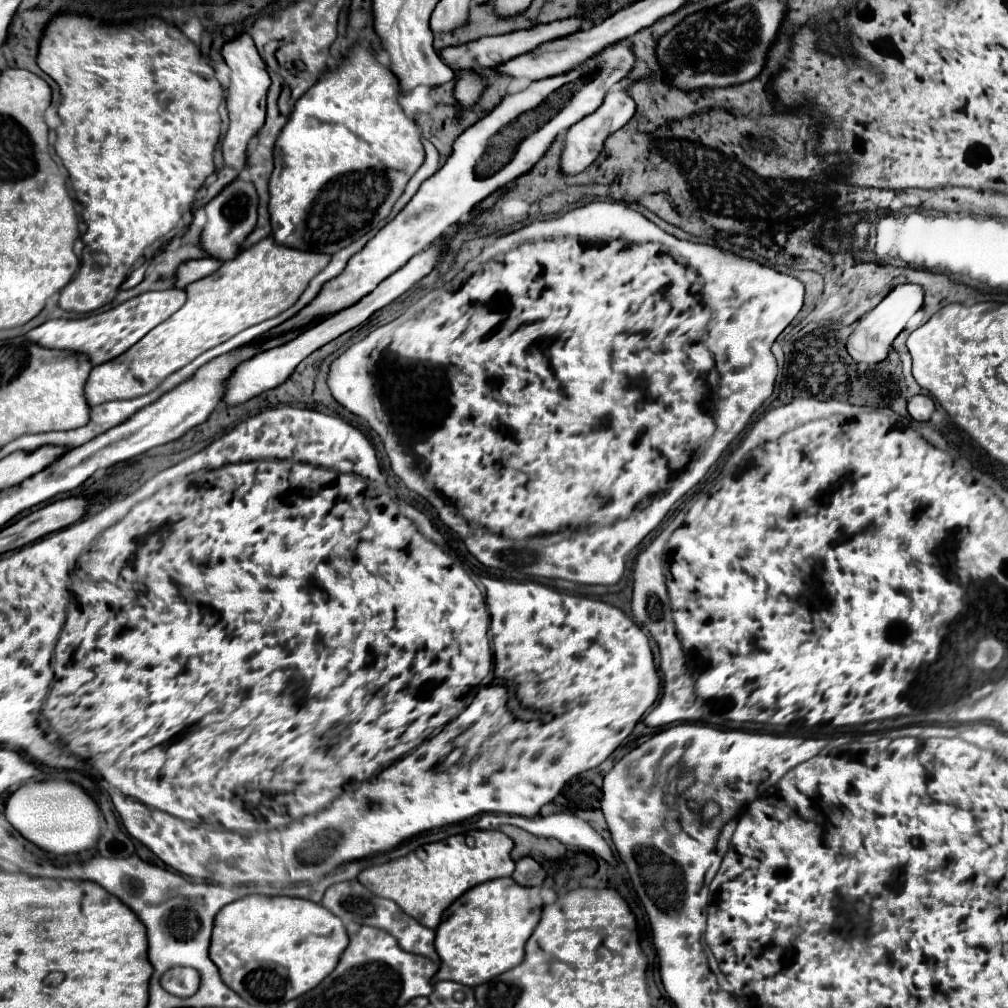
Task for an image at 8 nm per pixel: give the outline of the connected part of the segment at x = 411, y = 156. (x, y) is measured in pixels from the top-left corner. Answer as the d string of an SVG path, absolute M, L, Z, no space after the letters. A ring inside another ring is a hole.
M354 46L336 70L326 72L322 82L296 102L290 122L286 122L276 140L274 172L268 182L272 238L280 246L332 256L376 228L390 214L406 182L424 158L420 132L414 120L402 112L398 94L396 76L370 50Z

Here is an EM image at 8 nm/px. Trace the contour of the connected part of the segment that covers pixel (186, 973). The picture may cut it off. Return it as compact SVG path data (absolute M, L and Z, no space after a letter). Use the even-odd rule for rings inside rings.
M174 968L162 976L162 988L176 996L190 996L200 986L200 976L192 968Z

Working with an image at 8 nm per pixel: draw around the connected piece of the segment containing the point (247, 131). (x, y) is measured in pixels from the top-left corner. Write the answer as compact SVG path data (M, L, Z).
M242 34L240 38L228 42L222 48L222 56L224 56L228 68L230 68L230 78L232 78L230 88L228 88L228 96L226 96L226 108L228 108L230 124L228 124L228 132L226 132L226 136L222 140L224 166L216 174L216 180L206 188L206 196L200 202L196 202L198 206L208 204L212 198L216 198L222 192L222 188L226 188L230 182L234 182L238 178L238 174L246 166L246 146L254 138L254 134L264 126L266 92L270 88L270 76L266 72L266 66L262 62L262 58L256 52L256 46L254 46L250 34Z

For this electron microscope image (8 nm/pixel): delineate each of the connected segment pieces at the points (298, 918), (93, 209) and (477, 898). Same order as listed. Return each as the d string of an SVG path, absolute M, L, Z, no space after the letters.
M250 894L240 900L234 900L218 912L212 932L210 958L218 966L222 980L246 1002L276 1006L280 1002L288 1002L302 996L318 982L322 982L322 978L326 978L326 974L336 968L338 958L342 956L346 946L348 934L342 920L330 914L330 910L326 910L322 904L316 904L306 898Z
M74 14L56 16L44 30L44 36L42 36L42 42L40 42L38 66L48 76L52 76L56 80L56 84L60 86L62 100L60 100L60 106L58 106L58 116L60 116L62 124L56 128L54 150L62 158L64 168L68 170L68 178L70 178L70 184L74 188L74 198L76 198L76 202L82 204L82 220L86 224L86 234L82 236L82 242L84 242L82 266L80 266L78 274L74 276L74 280L70 284L66 284L64 290L60 292L58 304L60 304L62 310L84 314L84 312L92 312L92 310L112 302L112 298L118 292L118 286L126 280L132 264L144 254L144 250L152 242L166 236L178 224L178 220L182 218L186 208L190 208L190 204L194 202L194 194L198 192L198 188L214 172L214 162L212 162L214 144L218 142L218 136L220 136L218 106L224 100L224 90L214 76L214 68L206 64L202 52L192 44L192 40L188 40L178 28L170 28L164 22L158 22L158 20L132 24L130 28L126 28L126 26L106 28L106 26L100 26L100 24L96 26L96 22L90 20L90 18L82 18L82 16L74 16Z
M496 878L474 886L446 908L436 930L440 970L436 980L454 980L478 986L518 966L524 960L524 944L542 918L544 900L538 886L518 886L512 878Z

